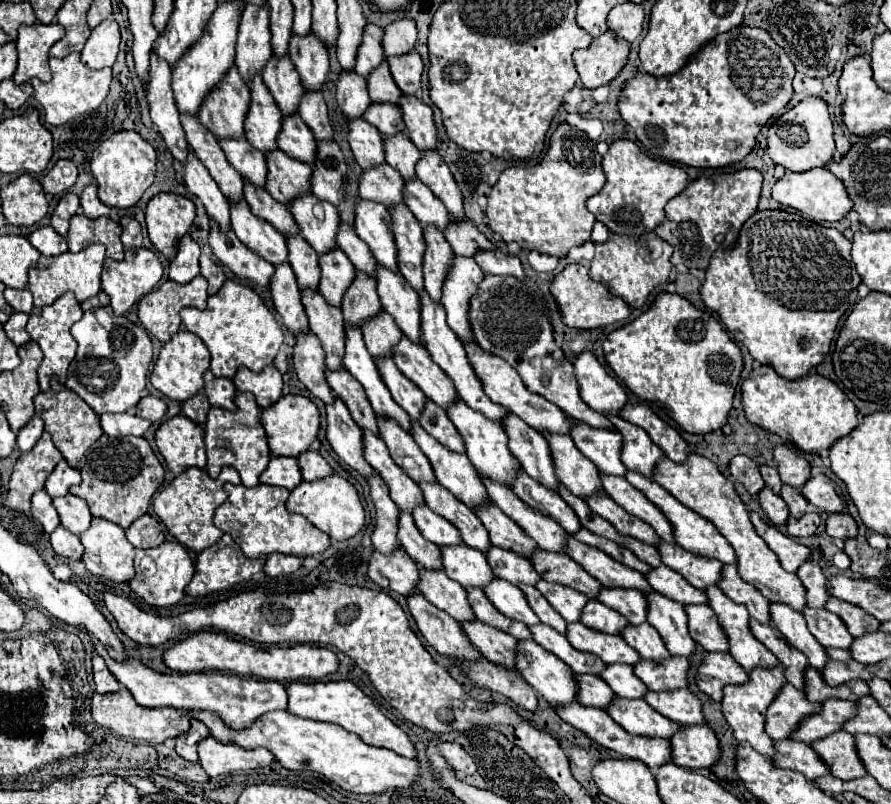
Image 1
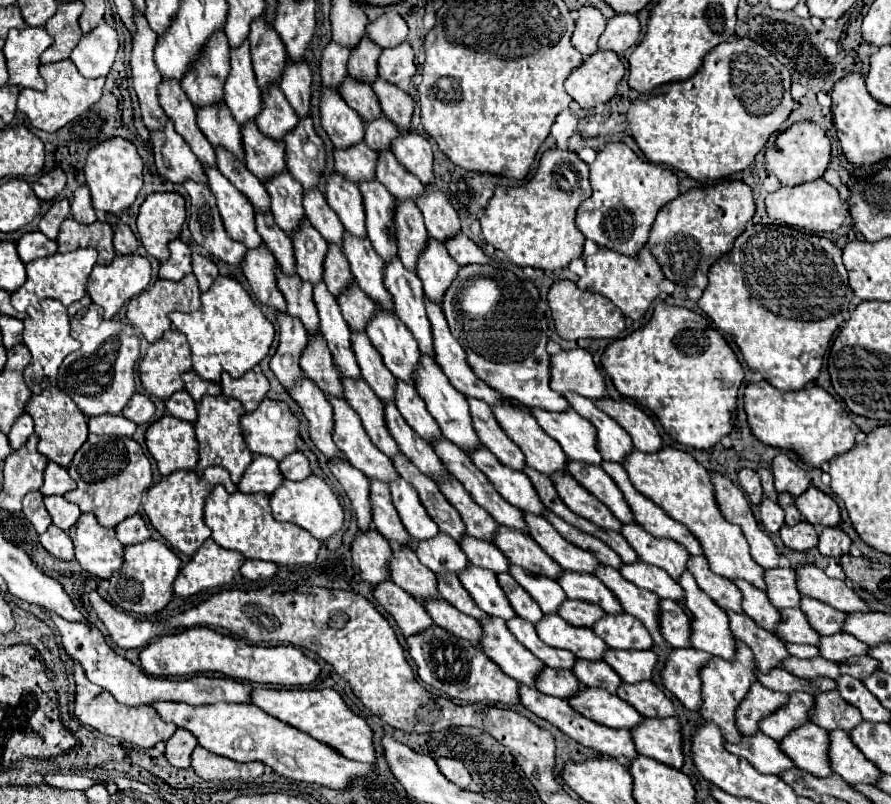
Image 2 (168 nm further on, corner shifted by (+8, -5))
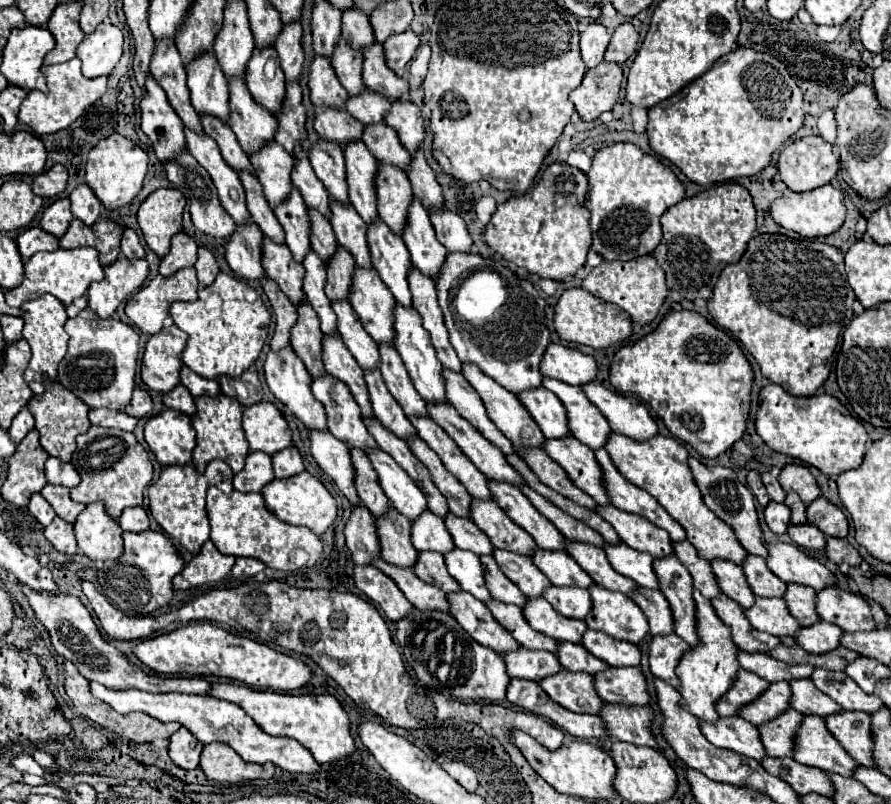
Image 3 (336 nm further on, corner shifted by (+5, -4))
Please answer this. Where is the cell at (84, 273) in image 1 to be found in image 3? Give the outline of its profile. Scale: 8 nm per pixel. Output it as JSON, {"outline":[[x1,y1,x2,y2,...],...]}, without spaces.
{"outline":[[90,247,36,253,30,261,24,263,24,271,26,271,24,281,16,289,6,291,6,303,10,307,20,307,24,301,36,299,44,293,50,293,56,299,60,299,64,305,70,305,76,297,82,297,88,291,92,281,102,281,102,277,104,277,100,261,98,261,98,251,90,249]]}

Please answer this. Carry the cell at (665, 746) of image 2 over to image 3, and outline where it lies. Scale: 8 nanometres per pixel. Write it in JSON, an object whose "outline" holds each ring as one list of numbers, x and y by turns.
{"outline":[[606,705,602,709,602,719,606,721,608,733,618,741,632,743,638,747,660,749,656,737,652,735,654,711,648,707,624,707,624,705]]}

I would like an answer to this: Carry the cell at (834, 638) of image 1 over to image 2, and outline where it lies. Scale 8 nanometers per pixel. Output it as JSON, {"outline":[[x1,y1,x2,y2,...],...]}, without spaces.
{"outline":[[787,608,787,610,779,610,781,614,781,622,775,628,775,634,783,640,783,642,795,642,795,644,811,644,817,646,819,644,819,634,809,626,805,614,799,608]]}

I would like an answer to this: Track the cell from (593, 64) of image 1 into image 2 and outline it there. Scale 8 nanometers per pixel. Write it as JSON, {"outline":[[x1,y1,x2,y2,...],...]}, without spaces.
{"outline":[[599,50,587,58,565,80,565,92,585,110,607,104,617,94,617,84,625,68,611,50]]}

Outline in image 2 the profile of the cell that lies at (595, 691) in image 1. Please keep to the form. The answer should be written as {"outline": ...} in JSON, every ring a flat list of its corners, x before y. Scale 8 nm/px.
{"outline":[[545,666,543,674,539,674,539,682,535,682,535,688,543,694,567,700,579,692,579,680,571,670,551,670]]}

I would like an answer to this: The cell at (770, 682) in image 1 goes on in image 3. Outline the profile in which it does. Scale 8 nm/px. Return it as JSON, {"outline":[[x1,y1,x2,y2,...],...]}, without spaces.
{"outline":[[694,591,694,601,696,601,698,633,702,637,702,645,692,647,692,651,684,655,684,659,676,667,676,675,680,679,682,703,688,707,688,711,706,723,716,723,720,719,720,715,716,711,716,703,732,689,742,667,738,663,738,647,732,641,732,631,714,613,710,599,702,597,702,593]]}

